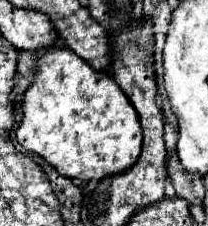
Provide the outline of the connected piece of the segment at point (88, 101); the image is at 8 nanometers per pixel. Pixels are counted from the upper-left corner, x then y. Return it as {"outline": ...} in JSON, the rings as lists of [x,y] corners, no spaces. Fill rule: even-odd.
{"outline":[[[69,47],[45,51],[37,65],[35,81],[23,99],[23,121],[17,129],[17,141],[69,179],[101,181],[131,169],[139,159],[143,135],[137,111],[115,79],[93,71]]]}

